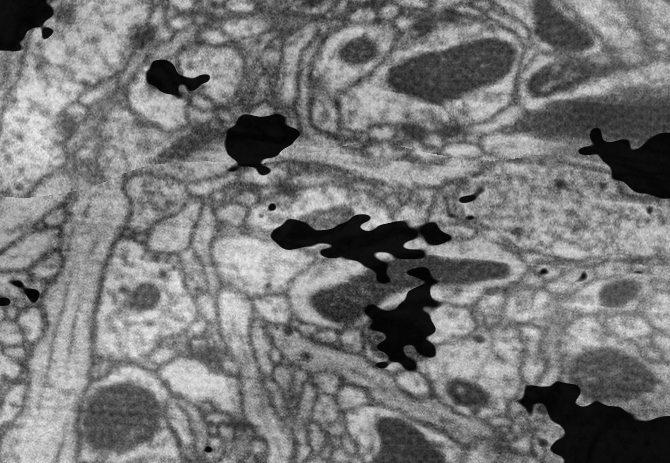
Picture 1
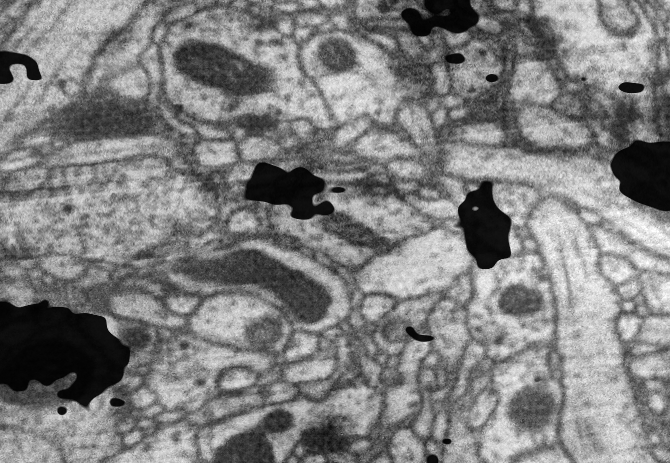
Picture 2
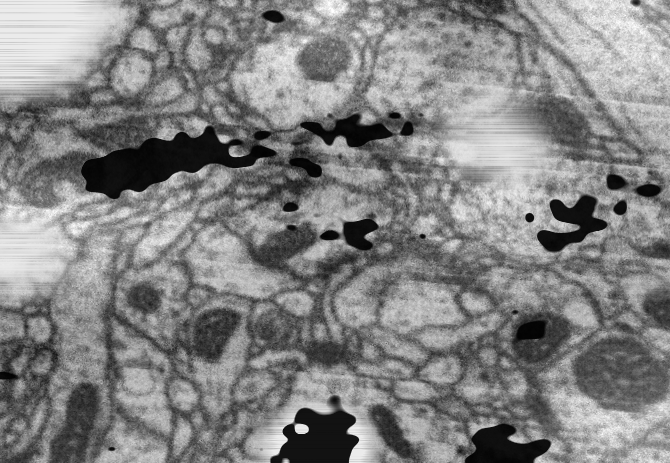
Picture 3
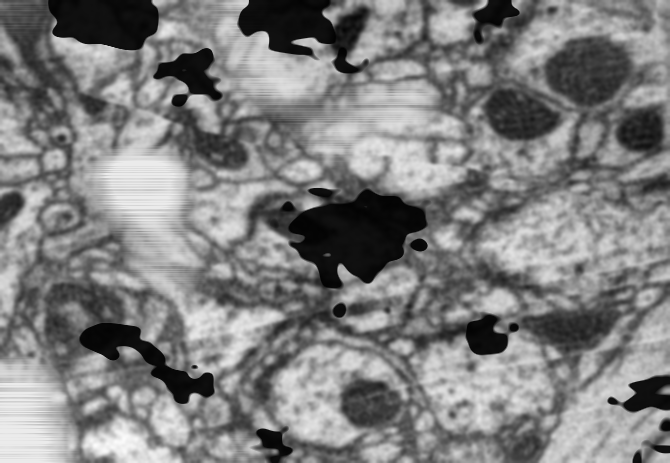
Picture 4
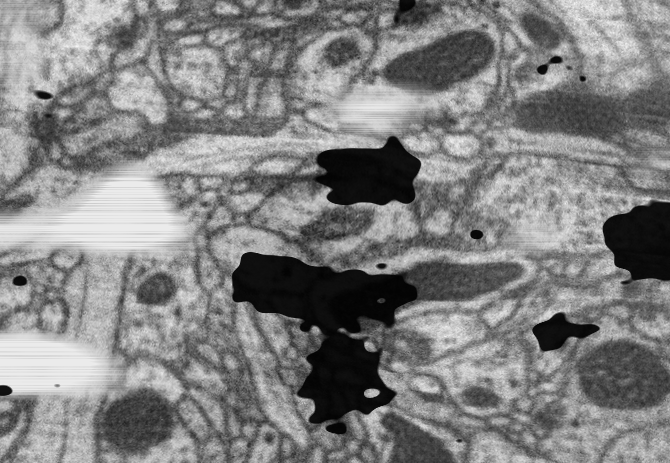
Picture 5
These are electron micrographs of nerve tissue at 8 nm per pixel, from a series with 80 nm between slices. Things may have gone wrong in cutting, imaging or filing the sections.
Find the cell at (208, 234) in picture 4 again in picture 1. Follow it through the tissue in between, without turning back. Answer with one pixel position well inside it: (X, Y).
(254, 266)

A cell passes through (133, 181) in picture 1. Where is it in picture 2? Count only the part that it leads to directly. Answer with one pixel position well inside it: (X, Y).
(518, 201)

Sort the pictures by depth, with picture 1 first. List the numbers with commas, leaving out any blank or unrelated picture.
1, 5, 2, 3, 4

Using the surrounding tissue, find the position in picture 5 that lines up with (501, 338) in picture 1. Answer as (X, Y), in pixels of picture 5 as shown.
(517, 343)

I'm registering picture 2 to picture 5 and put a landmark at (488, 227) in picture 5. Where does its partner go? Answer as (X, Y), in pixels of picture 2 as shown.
(191, 225)

